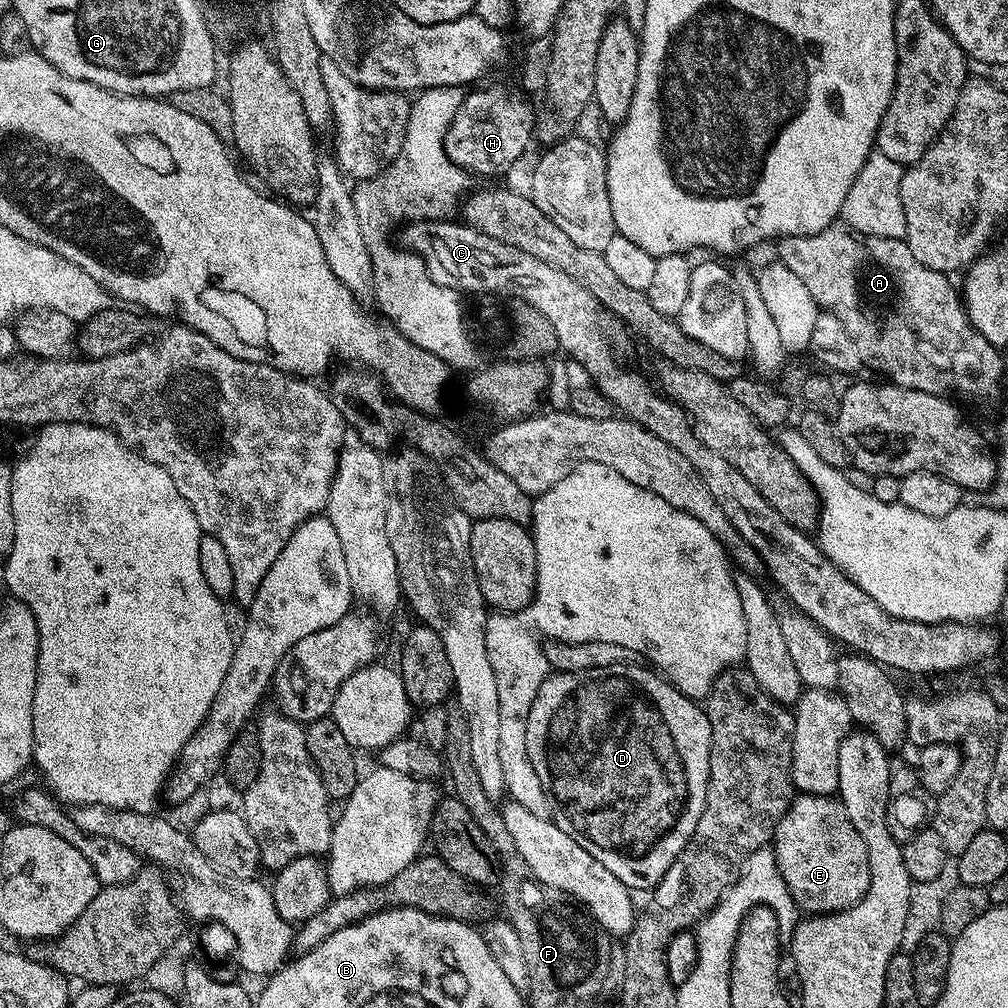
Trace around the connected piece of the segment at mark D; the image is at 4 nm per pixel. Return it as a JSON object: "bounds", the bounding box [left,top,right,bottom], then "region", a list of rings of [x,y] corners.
{"bounds":[526,664,712,890],"region":[[[619,664],[618,666],[602,666],[594,670],[578,670],[577,672],[553,671],[542,682],[534,702],[530,706],[530,714],[526,718],[526,754],[530,754],[530,762],[534,766],[534,774],[544,783],[546,798],[550,802],[551,820],[558,826],[558,830],[566,830],[578,846],[582,846],[618,882],[622,882],[630,890],[645,888],[651,890],[656,887],[658,881],[664,877],[666,870],[682,854],[686,842],[694,834],[694,826],[698,826],[698,818],[702,818],[704,799],[708,789],[708,771],[710,770],[710,742],[712,731],[708,721],[708,713],[697,701],[691,700],[686,694],[682,694],[676,685],[671,684],[659,671],[638,664]]]}

